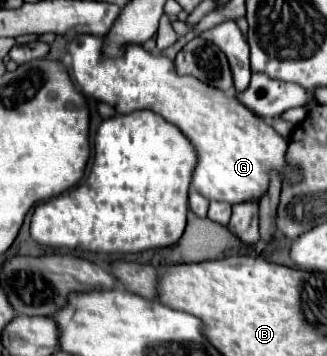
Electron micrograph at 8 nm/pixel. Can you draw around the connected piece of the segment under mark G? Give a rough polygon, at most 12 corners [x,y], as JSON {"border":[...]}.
{"border":[[103,39],[69,45],[87,97],[149,109],[195,145],[193,189],[259,201],[299,183],[287,139],[233,93]]}

